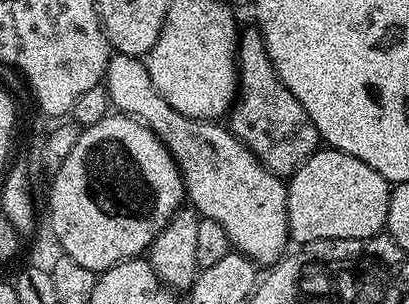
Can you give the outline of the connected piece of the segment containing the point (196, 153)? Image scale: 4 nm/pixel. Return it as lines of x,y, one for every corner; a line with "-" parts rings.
115,54
107,63
105,87
111,107
116,113
133,116
140,120
146,128
153,130
157,138
167,149
183,175
183,191
190,207
205,220
221,222
225,234
229,234
229,242
234,251
247,256
259,266
270,266
284,255
283,247
289,244
287,234
287,185
278,176
274,176
263,163
236,138
230,127
210,120
194,120
169,106
161,94
153,86
149,78
146,63
138,56

